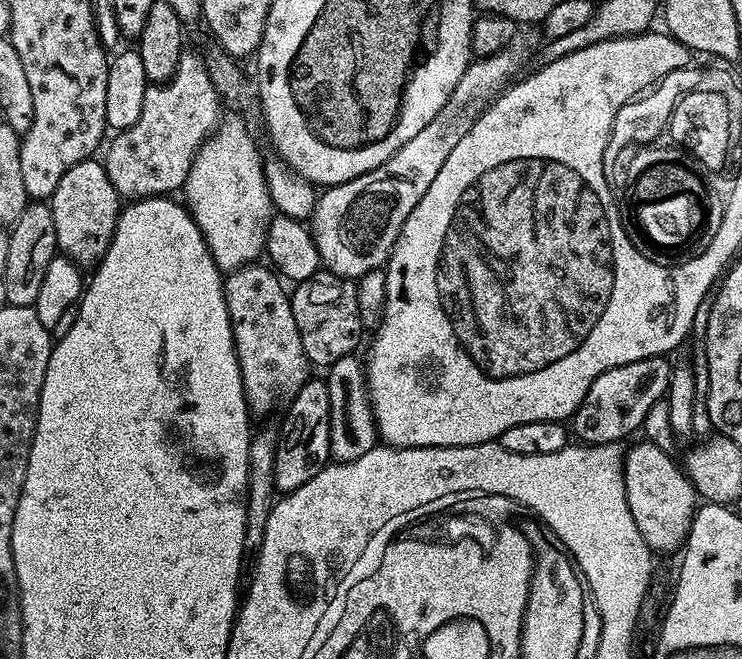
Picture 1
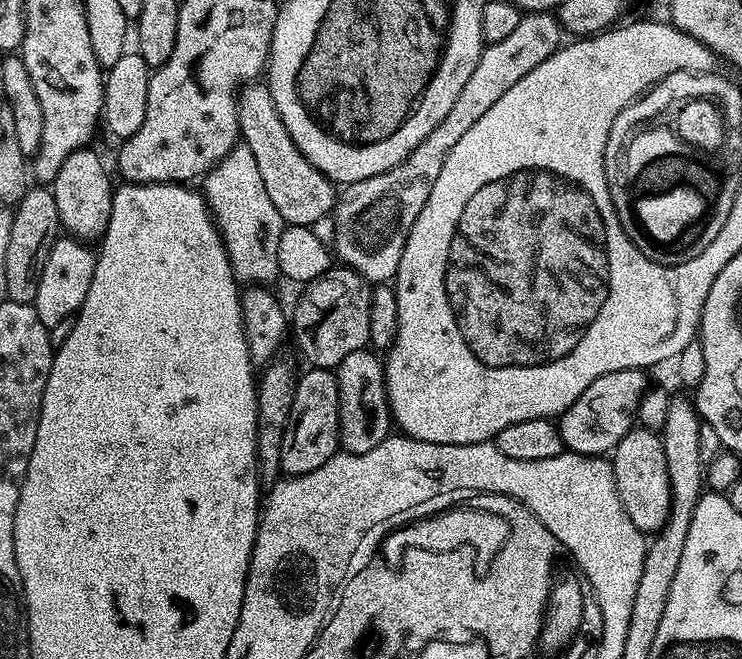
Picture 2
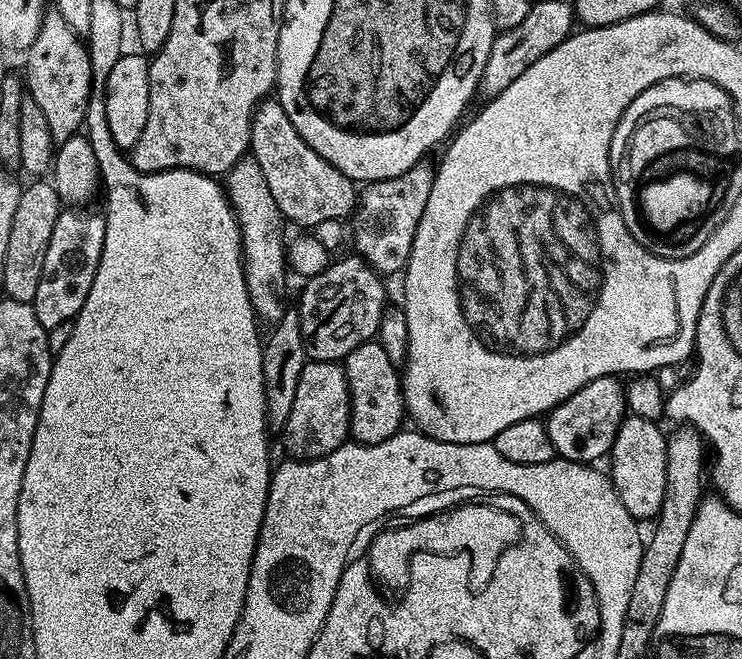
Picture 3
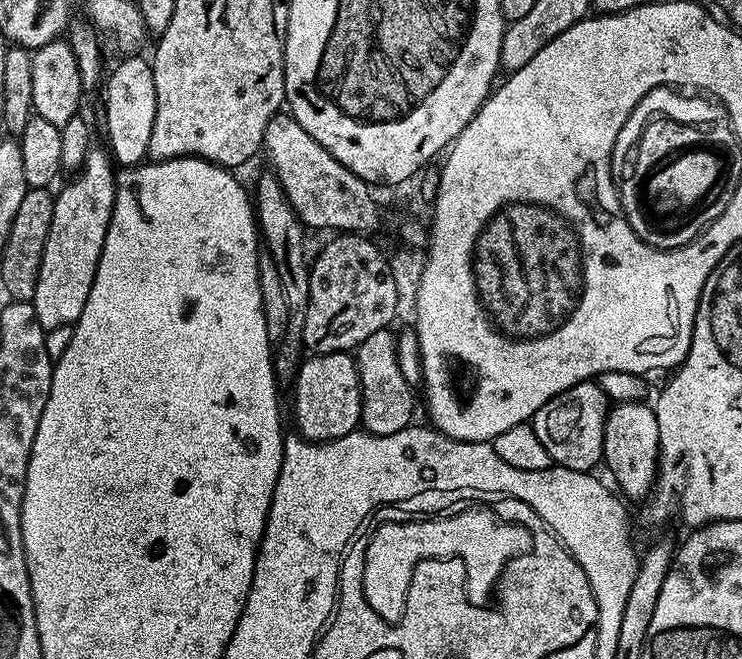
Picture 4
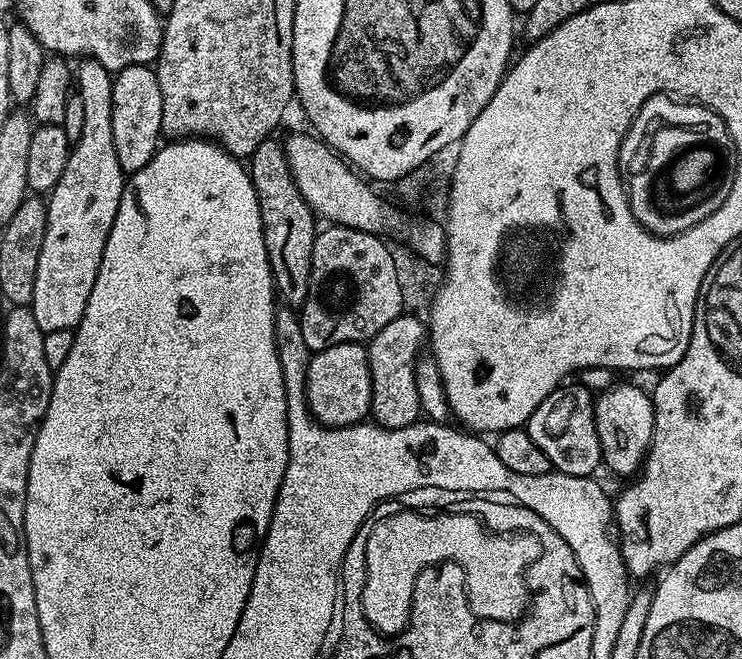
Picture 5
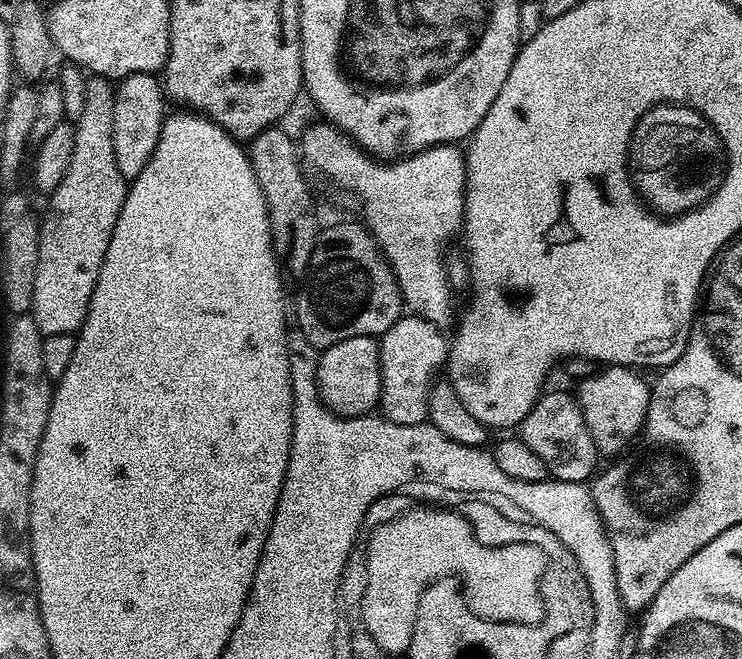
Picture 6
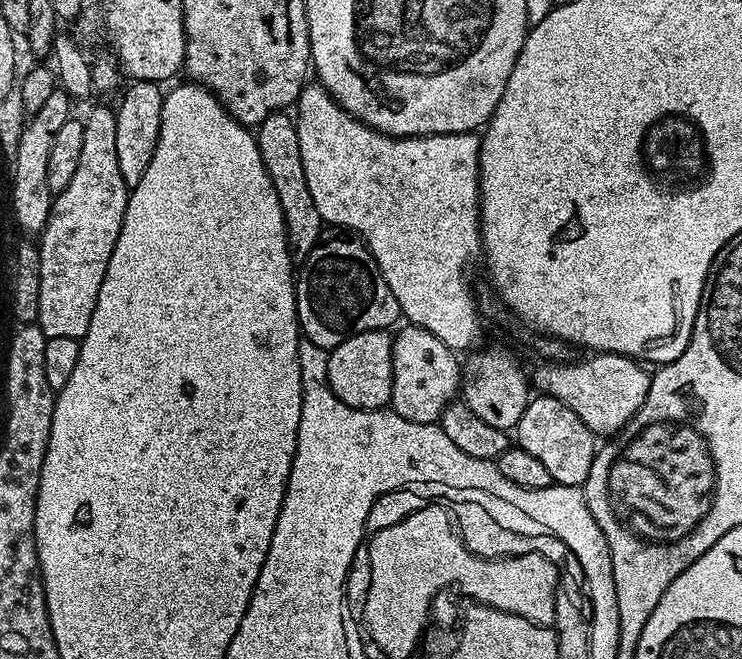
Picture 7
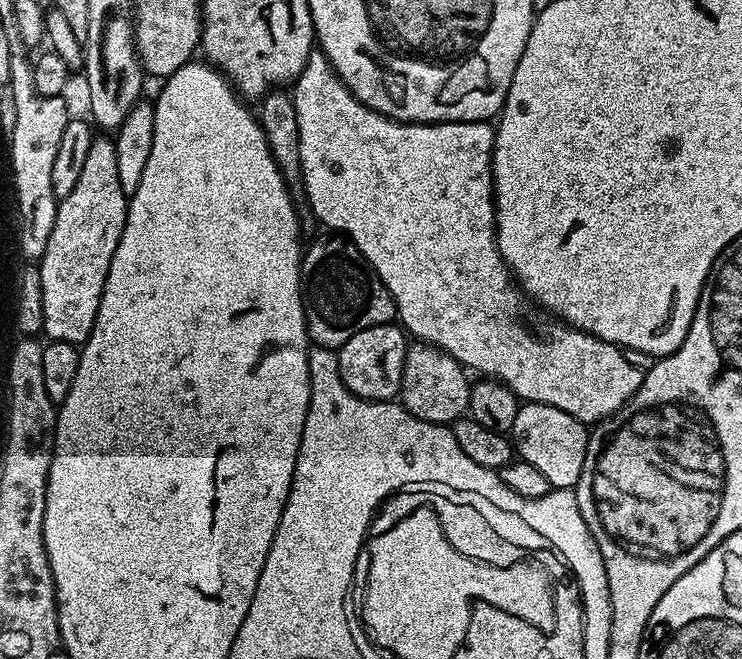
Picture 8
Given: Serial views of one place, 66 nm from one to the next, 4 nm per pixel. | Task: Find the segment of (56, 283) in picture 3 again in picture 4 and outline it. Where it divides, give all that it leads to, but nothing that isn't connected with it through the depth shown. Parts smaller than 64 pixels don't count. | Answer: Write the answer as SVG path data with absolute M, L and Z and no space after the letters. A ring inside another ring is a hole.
M93 146L86 154L86 162L82 162L73 175L76 177L61 192L55 193L54 218L50 218L50 234L46 238L46 250L42 250L42 266L38 270L38 286L30 301L38 322L46 330L75 325L82 314L82 306L86 306L86 298L90 298L90 286L94 286L94 274L102 258L102 246L106 242L106 230L116 201L116 174L117 169L107 147Z

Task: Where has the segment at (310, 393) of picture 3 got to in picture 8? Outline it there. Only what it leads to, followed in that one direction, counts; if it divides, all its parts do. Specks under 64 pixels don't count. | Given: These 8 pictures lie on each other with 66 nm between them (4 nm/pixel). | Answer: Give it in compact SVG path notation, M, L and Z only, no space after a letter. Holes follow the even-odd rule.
M399 323L375 324L366 330L358 330L358 334L354 334L354 338L350 338L338 350L342 382L363 400L395 401L400 395L400 383L409 347L409 337Z

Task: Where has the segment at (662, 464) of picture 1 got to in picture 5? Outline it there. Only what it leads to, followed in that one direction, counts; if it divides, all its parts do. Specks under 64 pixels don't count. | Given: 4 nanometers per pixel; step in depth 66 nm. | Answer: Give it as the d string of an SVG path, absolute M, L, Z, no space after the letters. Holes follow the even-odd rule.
M617 382L595 397L594 422L598 430L603 467L608 467L620 476L628 476L624 478L635 477L641 471L648 449L652 447L656 411L651 395L636 384Z

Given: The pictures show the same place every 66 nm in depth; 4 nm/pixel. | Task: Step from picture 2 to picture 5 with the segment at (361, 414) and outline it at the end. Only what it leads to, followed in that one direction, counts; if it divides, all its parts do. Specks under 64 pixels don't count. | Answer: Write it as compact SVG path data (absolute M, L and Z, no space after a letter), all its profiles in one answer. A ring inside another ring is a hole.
M401 314L394 322L386 322L378 334L367 341L370 362L370 382L372 383L371 419L381 428L401 428L417 423L421 419L418 402L418 382L416 366L420 347L426 344L426 324L416 314Z

